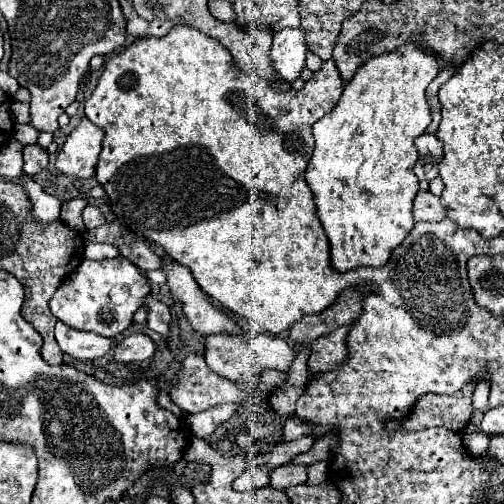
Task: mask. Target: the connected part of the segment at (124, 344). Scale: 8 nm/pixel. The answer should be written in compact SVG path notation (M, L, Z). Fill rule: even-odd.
M134 333L113 347L113 361L129 365L129 363L145 361L145 359L153 357L153 353L155 353L153 341L145 334Z

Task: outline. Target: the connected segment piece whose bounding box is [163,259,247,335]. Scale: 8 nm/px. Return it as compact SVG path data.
M165 259L165 269L167 273L167 283L171 289L171 295L183 301L183 311L189 319L189 323L193 325L193 329L197 329L203 335L215 335L215 333L247 333L243 327L235 325L221 309L213 307L205 293L199 289L199 285L195 283L193 275L187 273L185 267L177 265L177 261L167 261Z

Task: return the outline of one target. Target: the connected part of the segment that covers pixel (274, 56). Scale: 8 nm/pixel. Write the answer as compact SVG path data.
M281 29L273 37L273 47L271 47L271 61L275 65L275 71L285 79L285 81L295 81L305 67L305 55L307 55L307 45L305 45L305 33L301 29Z

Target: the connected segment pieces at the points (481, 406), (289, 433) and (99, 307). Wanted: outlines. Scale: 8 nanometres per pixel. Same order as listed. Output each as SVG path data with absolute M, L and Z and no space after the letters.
M479 383L475 393L473 393L473 411L475 413L487 413L487 395L489 395L489 383Z
M289 417L289 419L285 421L285 439L287 439L287 441L293 441L293 439L309 433L311 429L313 429L311 423L301 421L301 419L297 419L297 417Z
M123 255L103 261L83 259L75 273L55 291L49 307L51 313L71 329L91 331L107 339L115 339L133 323L135 311L145 303L149 293L149 279Z

